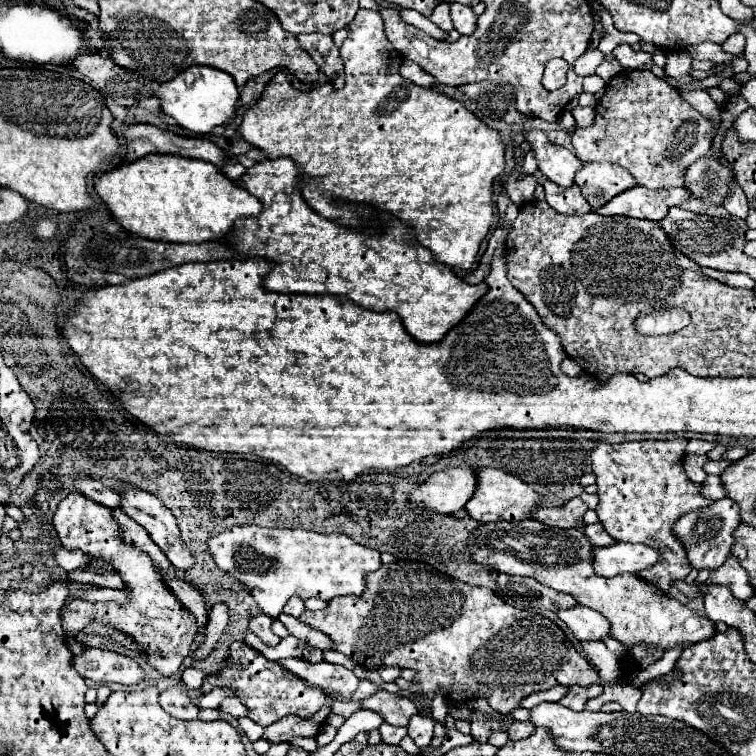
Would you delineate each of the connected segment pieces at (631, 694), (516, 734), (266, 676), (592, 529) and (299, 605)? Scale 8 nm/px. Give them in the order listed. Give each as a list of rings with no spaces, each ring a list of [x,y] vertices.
[[[606,684],[604,692],[598,698],[590,700],[590,704],[586,704],[586,710],[598,712],[604,702],[618,702],[618,704],[622,704],[622,708],[626,712],[634,714],[640,696],[642,696],[642,692],[630,684]]]
[[[514,722],[508,728],[508,738],[510,740],[524,740],[526,736],[530,736],[534,732],[534,726],[530,722]]]
[[[244,642],[230,644],[230,652],[228,658],[224,660],[222,670],[204,680],[202,694],[208,694],[216,686],[234,690],[236,698],[240,698],[240,702],[248,708],[248,716],[260,726],[268,726],[290,714],[300,718],[310,718],[326,704],[326,696],[320,688],[308,688],[300,678],[286,672],[278,662],[266,660],[260,652],[252,650]]]
[[[592,524],[592,526],[586,526],[584,528],[584,536],[588,538],[588,542],[590,544],[594,544],[594,546],[606,546],[606,544],[614,544],[614,540],[612,540],[612,536],[602,528],[602,524]]]
[[[294,596],[292,600],[288,600],[288,602],[286,602],[284,612],[286,612],[286,614],[292,614],[292,616],[296,616],[296,618],[298,618],[298,616],[304,612],[304,600]]]

